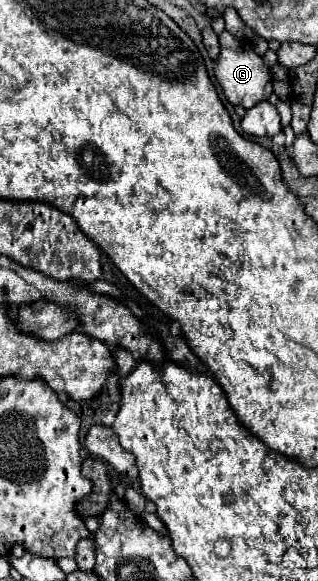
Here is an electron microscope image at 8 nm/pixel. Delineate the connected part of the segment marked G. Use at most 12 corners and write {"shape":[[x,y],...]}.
{"shape":[[219,34],[215,64],[225,98],[251,108],[273,78],[249,42]]}

